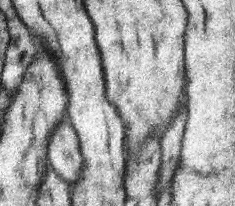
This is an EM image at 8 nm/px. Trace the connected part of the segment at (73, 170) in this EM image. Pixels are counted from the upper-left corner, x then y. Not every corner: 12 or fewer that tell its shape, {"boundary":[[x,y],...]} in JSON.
{"boundary":[[68,120],[51,135],[47,161],[71,187],[85,159]]}

